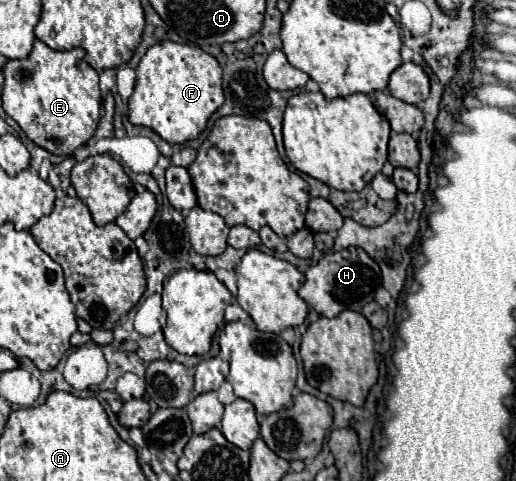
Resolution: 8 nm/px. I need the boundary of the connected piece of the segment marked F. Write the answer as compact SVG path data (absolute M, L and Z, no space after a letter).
M168 40L148 48L140 60L134 94L128 100L128 120L134 126L154 130L168 144L184 144L204 132L208 118L222 104L222 68L218 60L198 46Z

